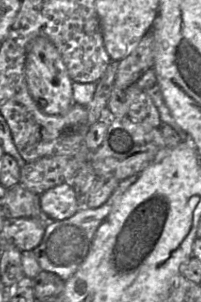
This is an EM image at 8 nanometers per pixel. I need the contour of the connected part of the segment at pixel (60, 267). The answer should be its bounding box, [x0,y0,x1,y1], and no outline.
[31,174,138,281]

